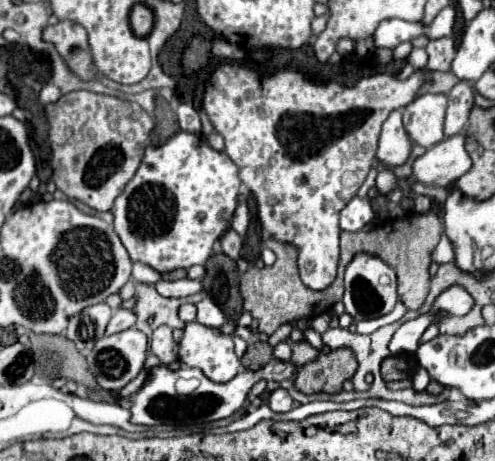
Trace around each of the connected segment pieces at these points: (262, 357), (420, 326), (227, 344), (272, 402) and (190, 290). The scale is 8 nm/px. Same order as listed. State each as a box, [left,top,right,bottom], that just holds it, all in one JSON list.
[[242,342,272,370],[388,314,440,354],[180,322,240,382],[268,388,294,412],[154,278,202,298]]

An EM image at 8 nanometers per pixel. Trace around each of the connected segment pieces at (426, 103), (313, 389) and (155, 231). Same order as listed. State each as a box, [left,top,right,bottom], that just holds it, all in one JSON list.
[[404,94,448,148],[294,348,356,394],[114,132,242,272]]

